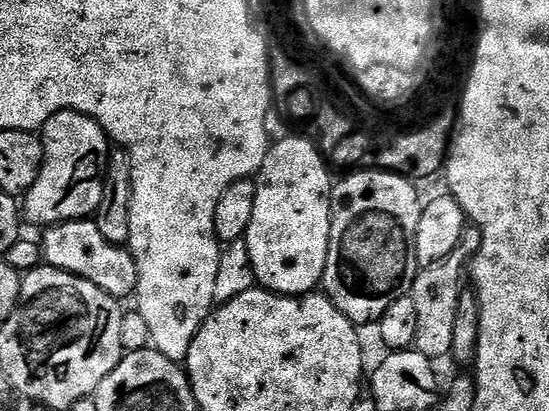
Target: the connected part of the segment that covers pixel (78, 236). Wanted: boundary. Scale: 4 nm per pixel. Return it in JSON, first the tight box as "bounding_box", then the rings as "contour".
{"bounding_box":[42,220,138,299],"contour":[[[95,220],[64,221],[60,225],[47,226],[43,233],[42,257],[47,264],[94,283],[94,287],[117,299],[131,298],[135,294],[138,267],[131,252],[125,246],[110,243],[110,239],[98,231]]]}

